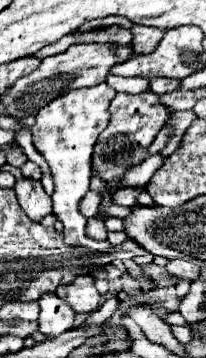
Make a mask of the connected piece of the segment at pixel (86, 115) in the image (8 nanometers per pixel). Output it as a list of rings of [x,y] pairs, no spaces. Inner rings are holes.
[[[105,82],[91,86],[91,88],[79,88],[69,94],[63,94],[37,112],[37,122],[31,128],[33,146],[47,160],[47,164],[51,168],[51,176],[55,182],[55,192],[51,196],[53,214],[65,224],[65,230],[63,230],[65,242],[99,252],[109,251],[114,246],[108,240],[99,241],[87,238],[87,234],[85,234],[87,218],[79,212],[77,204],[89,190],[91,172],[93,172],[93,168],[91,168],[93,146],[95,146],[99,134],[109,124],[109,104],[115,94],[117,92],[113,88],[109,88]]]

